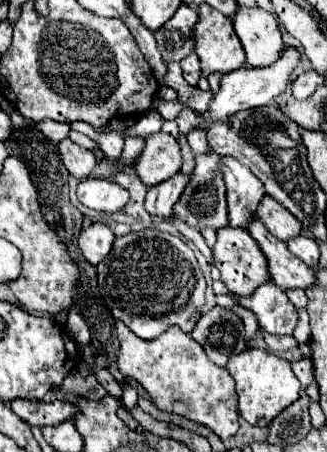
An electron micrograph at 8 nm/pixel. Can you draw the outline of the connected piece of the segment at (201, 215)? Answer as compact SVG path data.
M207 152L201 156L195 156L195 172L185 188L185 192L181 194L179 202L173 206L173 214L175 218L185 220L189 226L197 226L197 228L205 228L205 226L213 226L213 228L223 228L227 226L227 202L225 202L225 182L221 176L221 158L215 152Z

